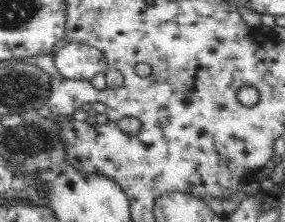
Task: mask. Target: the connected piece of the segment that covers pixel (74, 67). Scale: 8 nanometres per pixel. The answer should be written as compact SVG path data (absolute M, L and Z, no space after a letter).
M75 41L60 45L53 56L60 79L89 81L107 68L99 49Z

